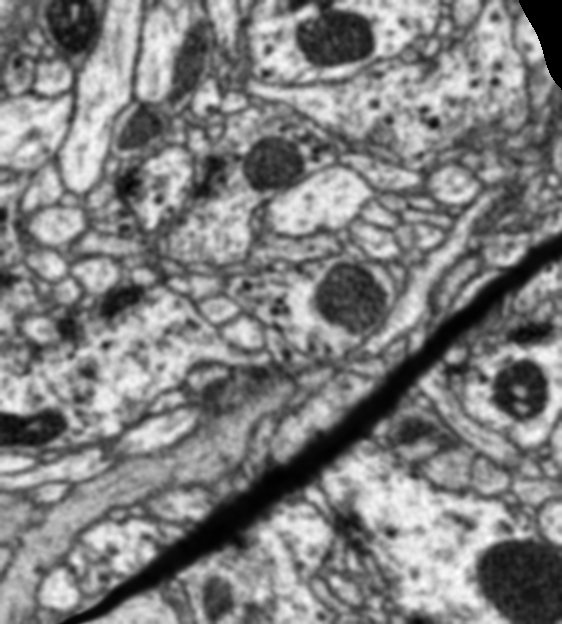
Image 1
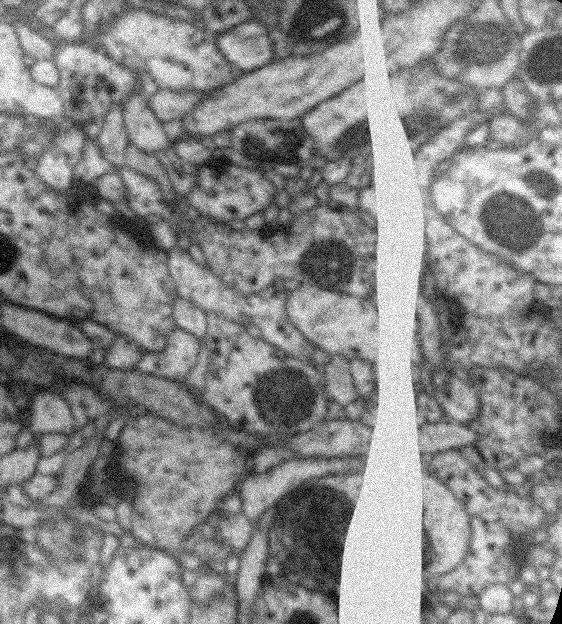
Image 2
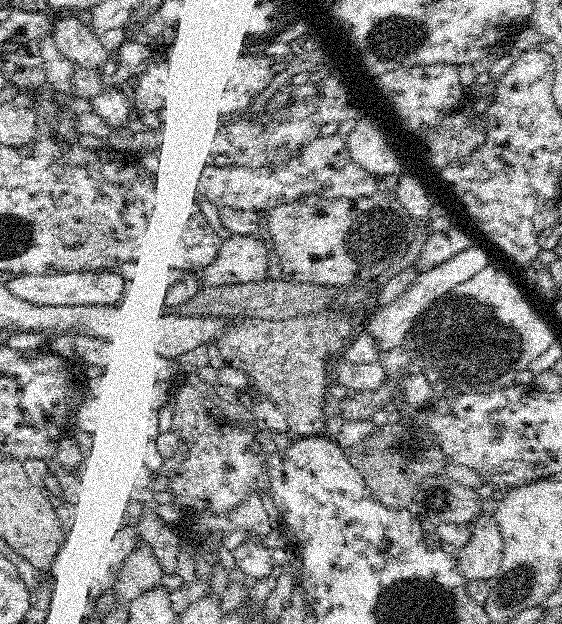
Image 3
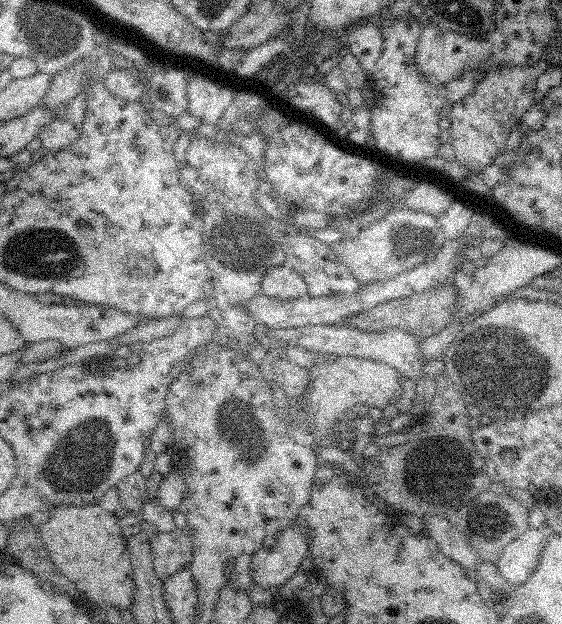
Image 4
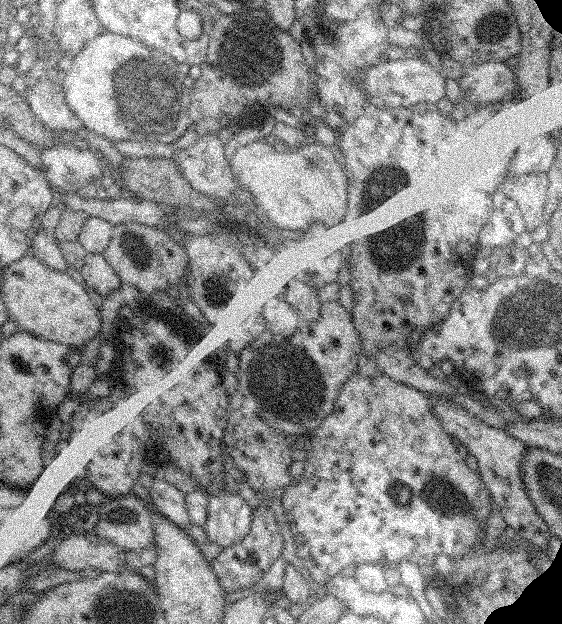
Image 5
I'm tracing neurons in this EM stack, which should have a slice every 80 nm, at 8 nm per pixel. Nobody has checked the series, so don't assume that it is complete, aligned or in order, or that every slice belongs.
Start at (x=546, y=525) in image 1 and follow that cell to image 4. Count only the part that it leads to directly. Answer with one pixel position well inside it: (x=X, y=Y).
(x=518, y=562)

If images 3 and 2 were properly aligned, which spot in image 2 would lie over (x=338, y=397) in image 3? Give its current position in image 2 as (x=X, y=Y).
(x=204, y=532)

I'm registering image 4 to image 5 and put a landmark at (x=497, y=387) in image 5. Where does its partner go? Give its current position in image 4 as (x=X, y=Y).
(x=71, y=376)

